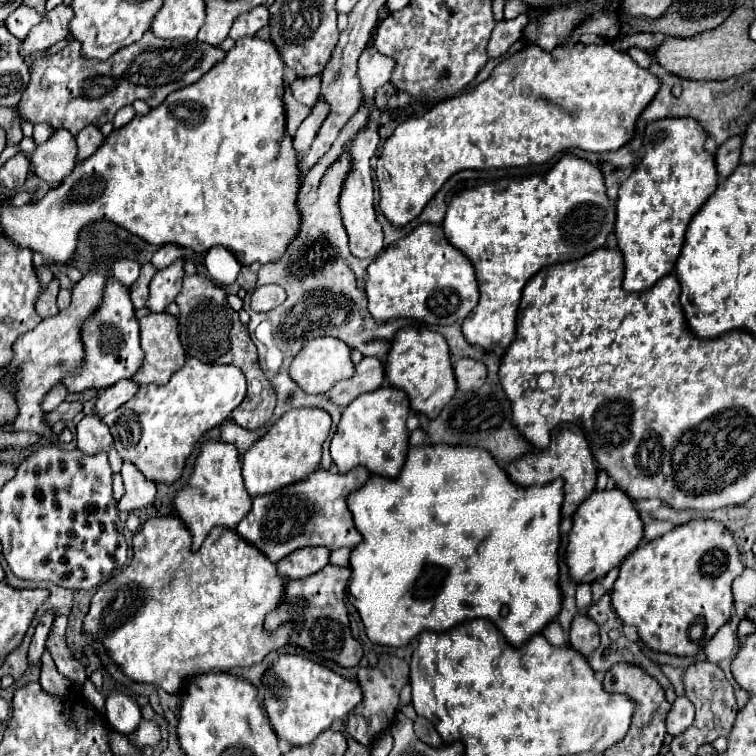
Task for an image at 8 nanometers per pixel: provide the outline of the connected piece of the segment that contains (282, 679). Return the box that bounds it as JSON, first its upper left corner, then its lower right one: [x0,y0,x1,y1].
[262,655,362,747]

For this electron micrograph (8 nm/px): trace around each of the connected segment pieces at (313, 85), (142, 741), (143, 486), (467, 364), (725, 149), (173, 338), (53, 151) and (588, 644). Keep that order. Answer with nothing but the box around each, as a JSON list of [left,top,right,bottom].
[[290,75,322,107],[130,721,160,749],[118,461,156,511],[454,357,486,391],[716,137,742,179],[132,313,186,385],[30,129,76,181],[570,615,600,657]]

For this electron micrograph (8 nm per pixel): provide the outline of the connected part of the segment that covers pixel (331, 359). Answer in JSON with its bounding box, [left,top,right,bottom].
[288,337,354,393]

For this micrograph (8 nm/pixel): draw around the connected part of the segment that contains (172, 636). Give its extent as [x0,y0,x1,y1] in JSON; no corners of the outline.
[82,515,292,695]

